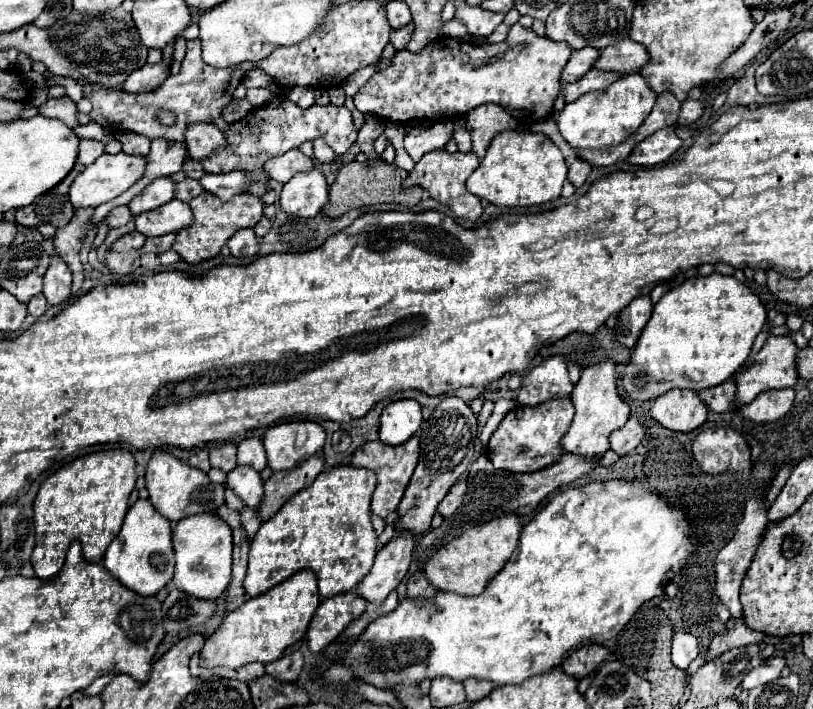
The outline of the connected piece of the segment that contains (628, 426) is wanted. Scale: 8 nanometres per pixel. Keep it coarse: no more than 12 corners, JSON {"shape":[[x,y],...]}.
{"shape":[[638,418],[610,434],[610,450],[630,454],[644,438]]}

